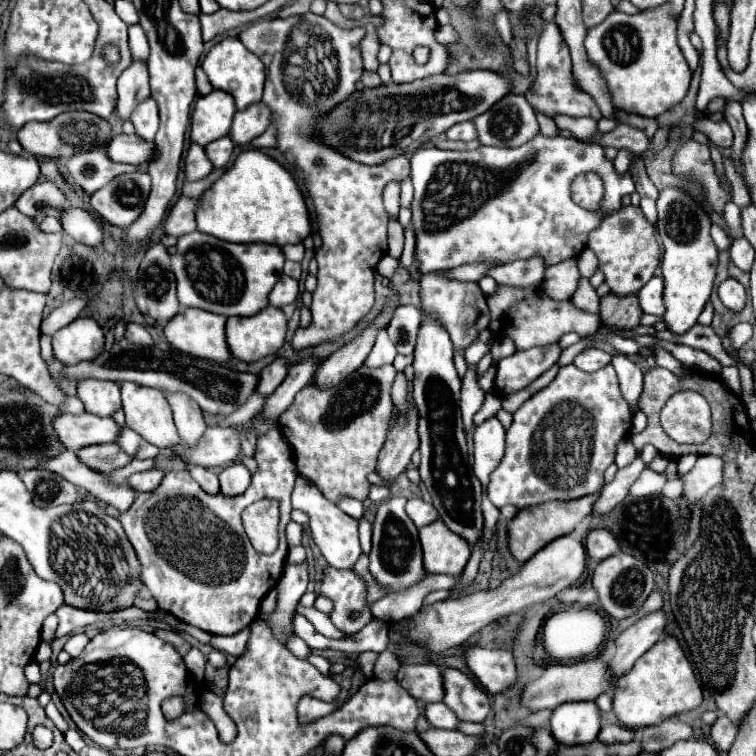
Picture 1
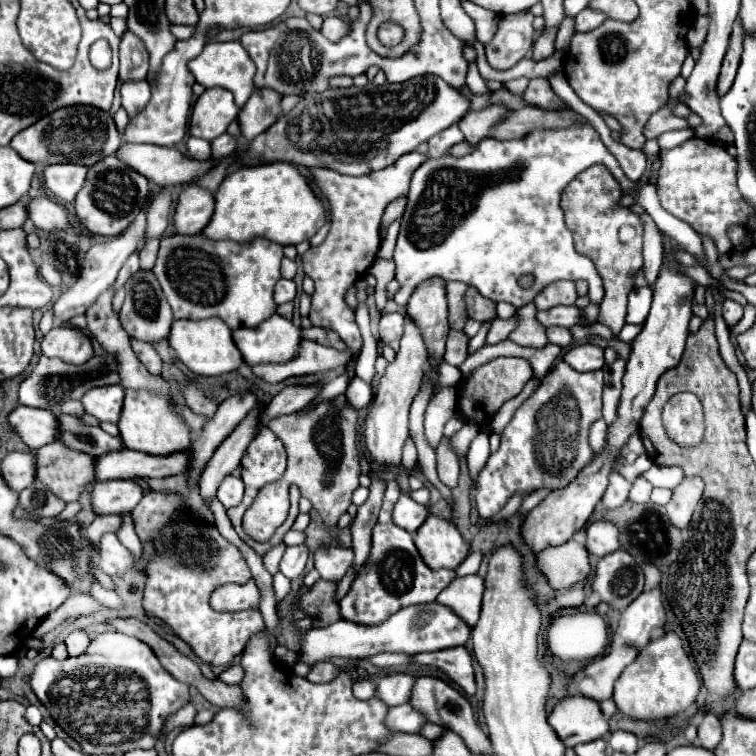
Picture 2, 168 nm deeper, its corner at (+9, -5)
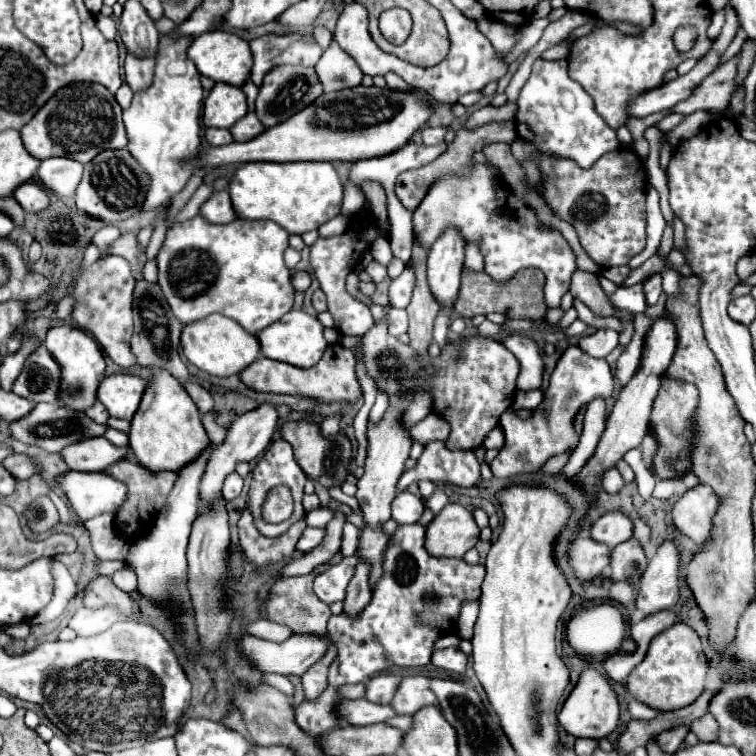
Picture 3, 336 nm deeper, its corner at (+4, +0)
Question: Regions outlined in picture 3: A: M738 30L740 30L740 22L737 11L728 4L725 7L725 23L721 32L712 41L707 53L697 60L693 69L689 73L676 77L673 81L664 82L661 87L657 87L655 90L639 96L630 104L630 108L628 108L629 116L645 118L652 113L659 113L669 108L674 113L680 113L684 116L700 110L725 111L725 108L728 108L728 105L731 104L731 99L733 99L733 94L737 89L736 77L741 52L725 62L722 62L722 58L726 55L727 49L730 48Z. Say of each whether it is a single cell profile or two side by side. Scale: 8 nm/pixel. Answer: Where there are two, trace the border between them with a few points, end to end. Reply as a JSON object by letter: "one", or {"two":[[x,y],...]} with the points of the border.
{"A":{"two":[[721,61],[698,85],[688,99],[681,101],[671,108]]}}

